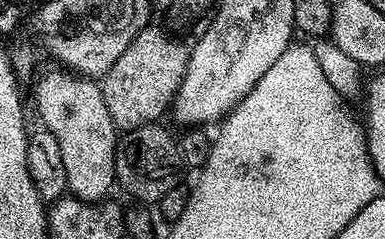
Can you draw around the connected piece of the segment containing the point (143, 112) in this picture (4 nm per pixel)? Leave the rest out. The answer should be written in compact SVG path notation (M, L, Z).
M157 24L145 26L132 44L124 48L124 53L112 68L100 79L104 104L108 104L108 116L112 116L115 127L125 132L147 126L167 117L173 107L174 97L184 80L186 65L190 59L187 43L169 38Z

